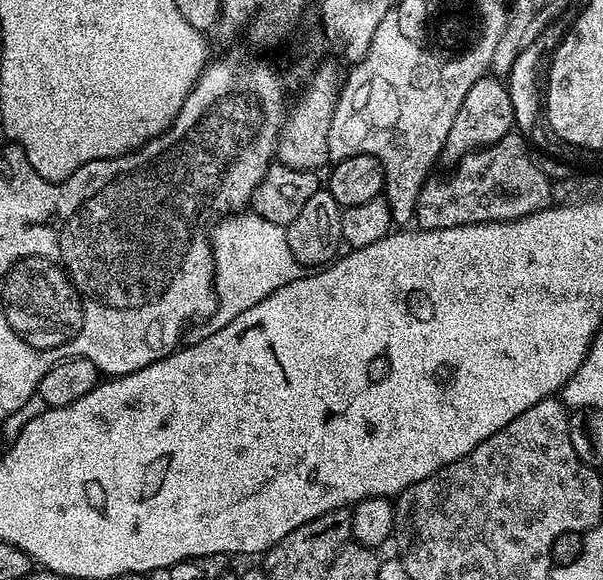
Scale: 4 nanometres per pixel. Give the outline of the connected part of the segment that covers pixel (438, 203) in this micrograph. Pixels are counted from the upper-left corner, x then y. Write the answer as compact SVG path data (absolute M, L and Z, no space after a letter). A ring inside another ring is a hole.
M513 132L481 150L470 151L451 167L449 178L439 182L436 176L429 177L416 198L415 225L422 230L441 230L466 224L513 222L546 209L552 202L552 182L528 155L528 148L525 135Z

